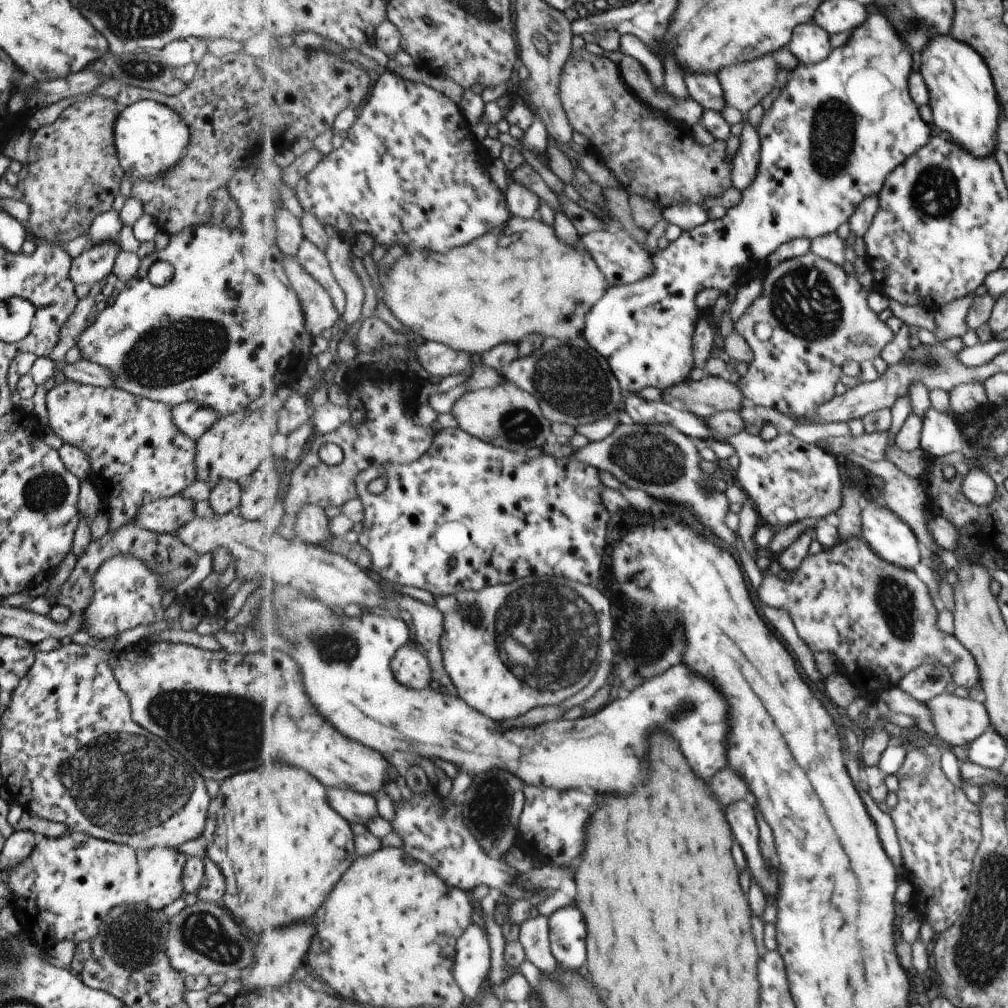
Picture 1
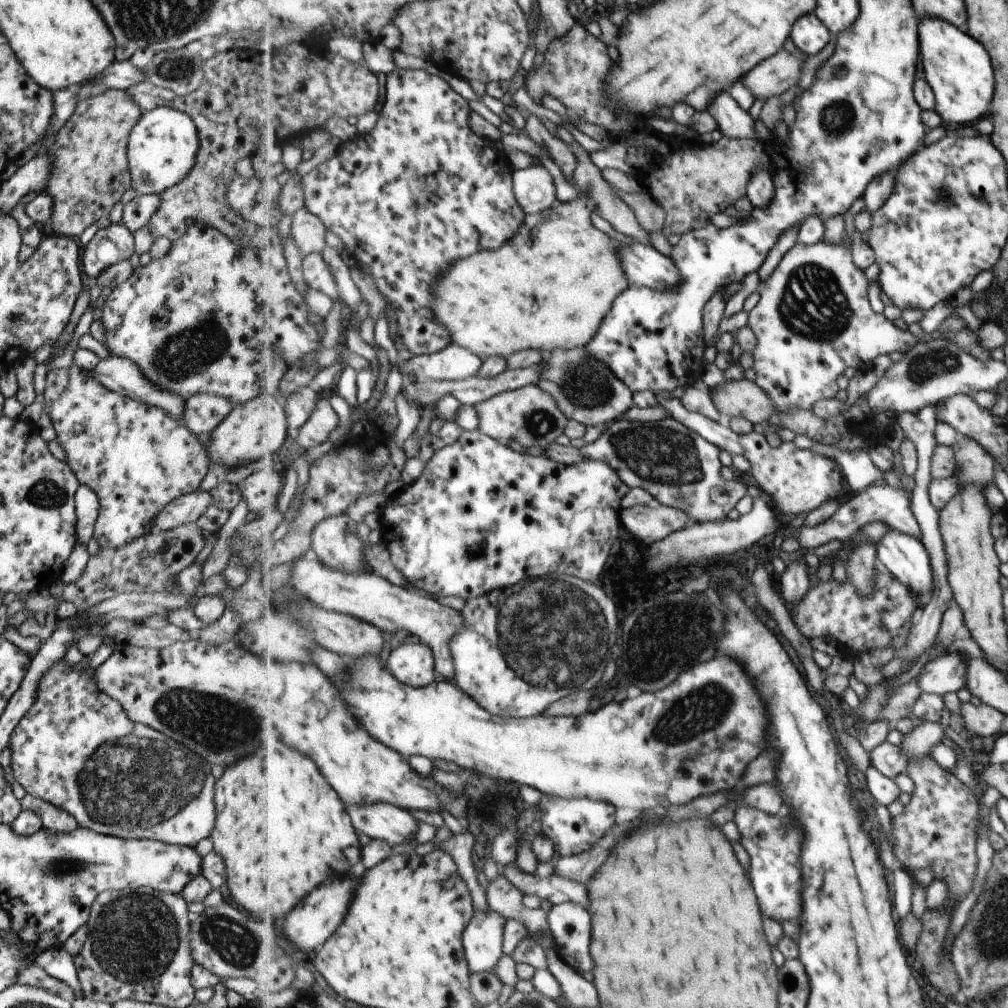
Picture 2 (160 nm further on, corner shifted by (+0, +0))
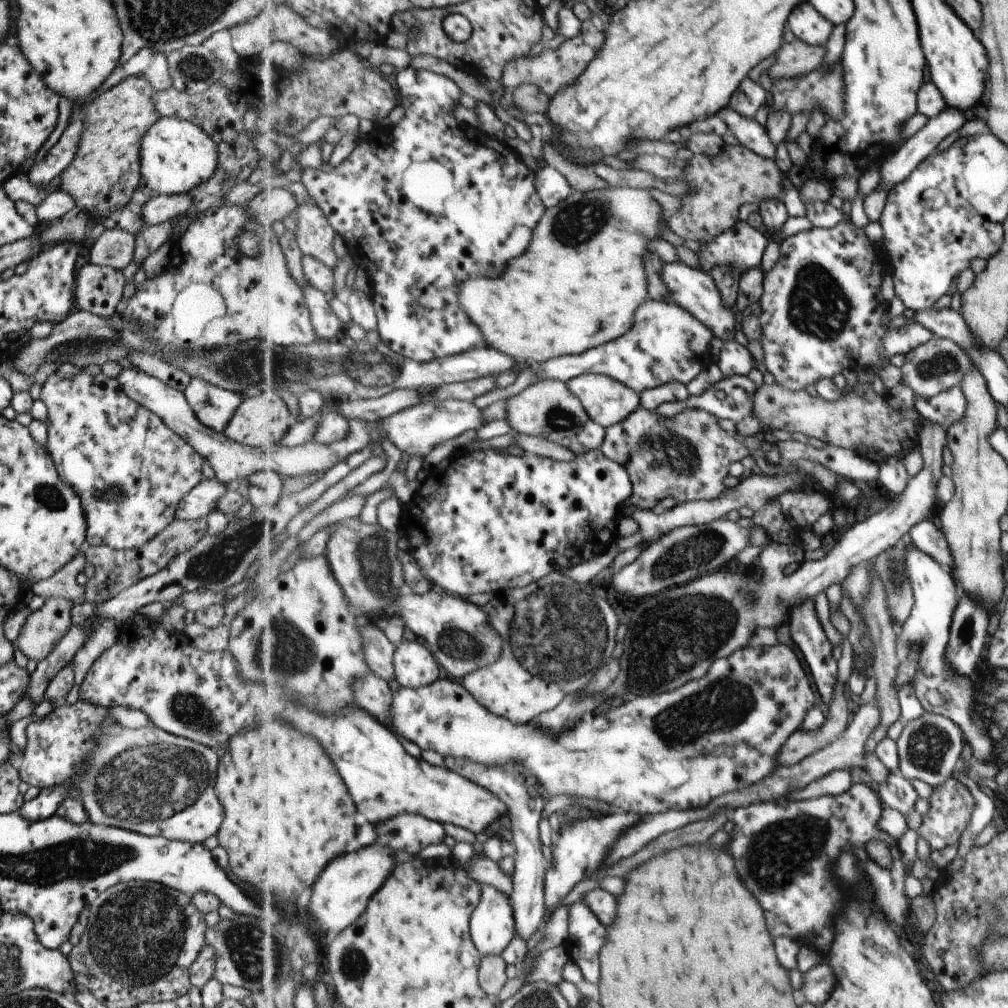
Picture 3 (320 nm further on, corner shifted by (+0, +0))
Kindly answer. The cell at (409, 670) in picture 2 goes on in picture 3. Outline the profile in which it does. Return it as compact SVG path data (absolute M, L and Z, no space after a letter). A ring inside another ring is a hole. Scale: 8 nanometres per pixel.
M419 640L403 641L394 654L396 680L403 687L429 686L441 678L441 670L430 647Z

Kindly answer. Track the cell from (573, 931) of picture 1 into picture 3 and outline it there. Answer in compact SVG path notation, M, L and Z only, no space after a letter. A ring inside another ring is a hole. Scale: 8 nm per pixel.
M579 901L569 911L568 936L563 946L571 960L579 966L583 979L597 984L601 980L599 956L607 944L609 930L587 901Z

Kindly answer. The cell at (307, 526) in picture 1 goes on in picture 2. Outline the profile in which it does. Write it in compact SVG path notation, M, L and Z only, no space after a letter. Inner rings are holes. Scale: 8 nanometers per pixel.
M345 513L320 522L312 532L311 554L317 556L324 564L333 570L338 570L353 576L355 573L374 572L371 563L366 559L366 544L357 532L357 522L349 519Z

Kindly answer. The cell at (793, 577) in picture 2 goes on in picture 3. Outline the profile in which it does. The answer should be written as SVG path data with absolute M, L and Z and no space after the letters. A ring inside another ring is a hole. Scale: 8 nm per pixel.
M807 601L796 607L789 616L790 634L793 642L799 646L806 658L807 666L810 666L811 674L814 676L815 684L818 686L822 700L831 706L836 695L836 688L839 680L838 660L833 659L833 646L817 618L815 602Z

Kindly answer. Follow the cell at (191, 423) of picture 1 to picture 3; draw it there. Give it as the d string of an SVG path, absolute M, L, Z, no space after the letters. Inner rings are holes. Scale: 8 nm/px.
M197 377L189 379L182 393L195 418L203 426L218 433L224 432L243 399L236 392L217 388L211 382Z

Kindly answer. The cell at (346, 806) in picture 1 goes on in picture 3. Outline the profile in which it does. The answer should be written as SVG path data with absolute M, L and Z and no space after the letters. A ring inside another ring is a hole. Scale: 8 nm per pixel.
M415 813L399 815L375 825L375 828L378 832L377 842L392 846L395 850L412 851L414 854L431 844L451 842L443 823Z

